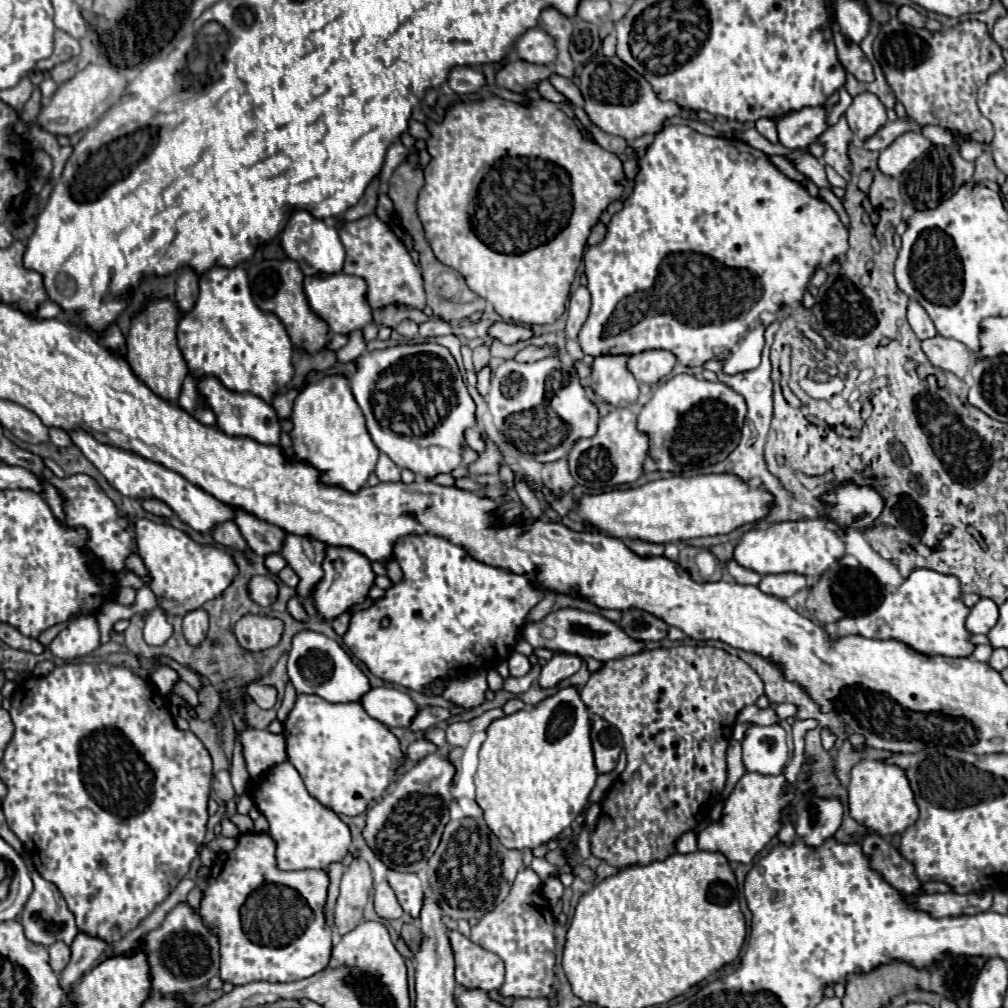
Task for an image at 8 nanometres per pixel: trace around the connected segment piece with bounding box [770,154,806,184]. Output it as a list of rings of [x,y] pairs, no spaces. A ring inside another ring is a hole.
[[[782,154],[770,156],[770,162],[772,162],[784,176],[788,176],[790,180],[794,180],[794,182],[798,182],[798,184],[804,184],[806,176],[794,168],[794,162],[792,162],[788,156],[782,156]]]

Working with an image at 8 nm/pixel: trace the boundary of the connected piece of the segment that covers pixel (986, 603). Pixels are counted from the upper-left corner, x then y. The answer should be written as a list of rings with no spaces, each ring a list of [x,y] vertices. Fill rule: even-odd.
[[[980,598],[978,604],[970,608],[970,616],[966,618],[966,630],[970,634],[988,634],[988,630],[996,622],[998,622],[998,606],[988,598]]]

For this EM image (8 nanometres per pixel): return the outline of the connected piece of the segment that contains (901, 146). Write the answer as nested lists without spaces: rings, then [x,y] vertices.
[[[906,132],[898,136],[886,150],[880,152],[878,168],[886,176],[900,178],[900,174],[910,166],[910,162],[914,162],[914,158],[924,154],[928,148],[930,140],[926,140],[922,134]]]

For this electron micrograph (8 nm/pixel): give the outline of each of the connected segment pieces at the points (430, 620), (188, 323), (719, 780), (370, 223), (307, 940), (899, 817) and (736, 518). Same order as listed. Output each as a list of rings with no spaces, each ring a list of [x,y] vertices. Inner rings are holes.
[[[408,534],[398,538],[394,558],[402,568],[402,580],[392,584],[370,608],[352,614],[344,644],[376,678],[428,696],[440,696],[450,678],[464,678],[484,668],[490,670],[506,660],[522,636],[530,610],[544,598],[544,590],[536,582],[536,570],[530,574],[514,574],[504,568],[486,566],[466,548],[442,536]],[[382,618],[390,618],[390,626],[384,628]]]
[[[214,266],[200,276],[200,294],[190,312],[178,320],[178,346],[192,376],[216,376],[228,390],[252,392],[272,402],[274,392],[294,374],[292,342],[274,314],[258,310],[252,300],[246,270]]]
[[[674,646],[644,650],[640,654],[604,662],[580,690],[580,698],[590,714],[614,724],[624,742],[626,768],[608,788],[602,814],[594,834],[590,834],[592,854],[610,866],[628,868],[650,864],[674,854],[674,842],[698,822],[702,822],[718,802],[726,782],[728,730],[736,714],[764,694],[764,682],[744,660],[710,646]]]
[[[370,214],[366,218],[360,218],[356,222],[346,222],[340,228],[340,240],[346,248],[346,262],[344,262],[344,274],[360,276],[368,284],[366,300],[370,308],[384,308],[388,304],[404,304],[408,308],[424,310],[426,296],[422,288],[422,276],[408,254],[406,246],[398,240],[398,236],[390,230],[390,226],[380,220],[376,214]]]
[[[240,834],[238,836],[238,846],[232,852],[220,854],[216,856],[212,868],[210,868],[210,880],[208,880],[208,888],[204,890],[202,902],[200,902],[200,914],[206,922],[206,926],[220,938],[220,978],[222,982],[230,982],[234,986],[238,984],[248,984],[254,980],[266,980],[266,982],[292,982],[292,980],[302,980],[308,976],[314,976],[316,972],[326,968],[326,962],[330,960],[330,950],[332,950],[332,930],[326,924],[324,918],[324,906],[326,906],[326,892],[328,892],[328,874],[324,870],[298,870],[298,872],[282,872],[276,866],[276,856],[274,856],[274,840],[268,834]]]
[[[862,758],[854,768],[848,784],[848,802],[850,802],[850,816],[864,824],[866,828],[876,830],[880,836],[892,836],[896,832],[904,832],[918,820],[918,806],[914,802],[914,792],[910,790],[910,780],[906,772],[884,760],[876,758]]]
[[[698,474],[692,478],[672,476],[668,480],[648,482],[640,488],[584,496],[576,512],[590,526],[606,532],[608,536],[668,544],[700,536],[730,534],[744,524],[758,524],[770,514],[772,504],[774,496],[766,488],[752,488],[736,474]]]

